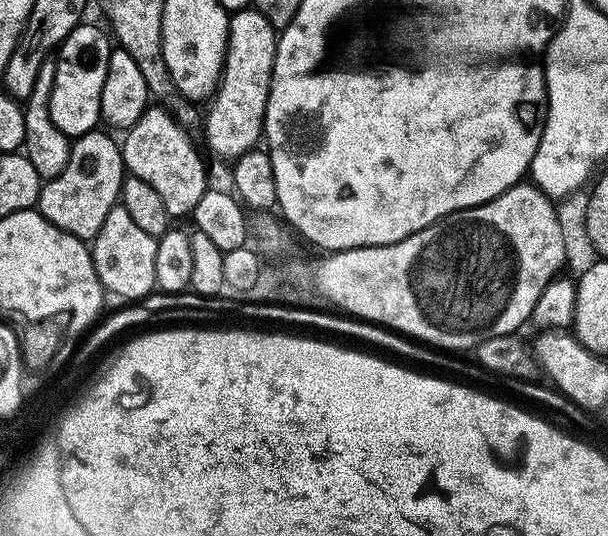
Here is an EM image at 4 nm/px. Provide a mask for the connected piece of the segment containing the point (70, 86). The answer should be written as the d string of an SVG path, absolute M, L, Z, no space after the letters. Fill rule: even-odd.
M82 22L70 30L54 56L56 69L50 94L50 118L54 118L54 126L70 138L93 131L101 123L102 86L106 86L106 70L113 49L109 33L101 28Z

